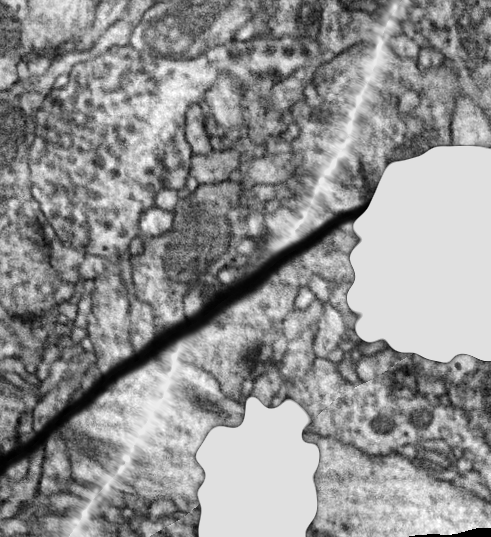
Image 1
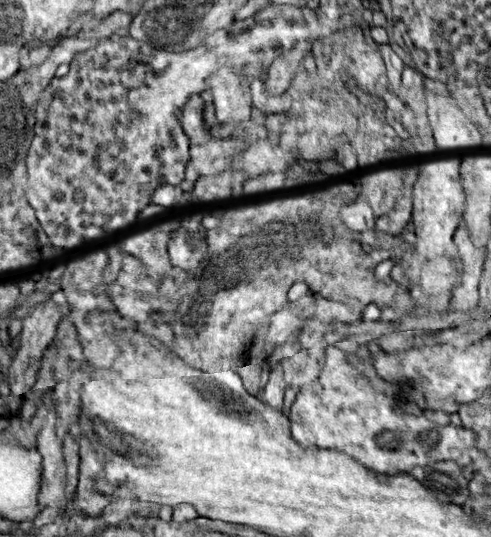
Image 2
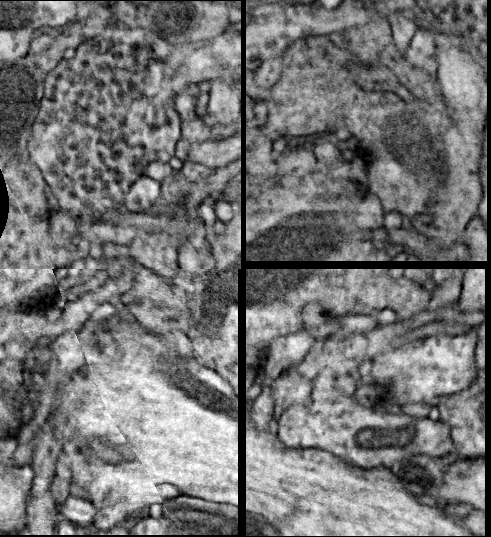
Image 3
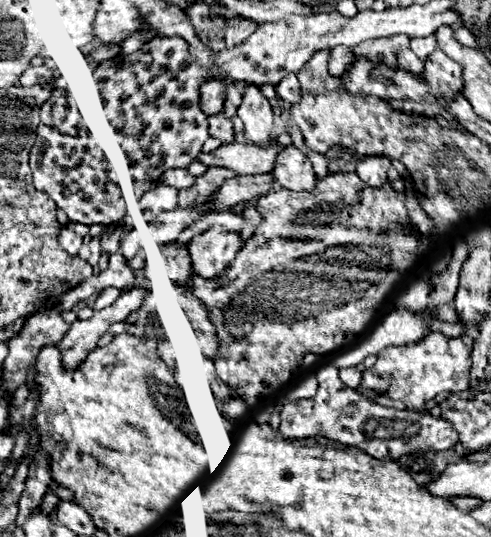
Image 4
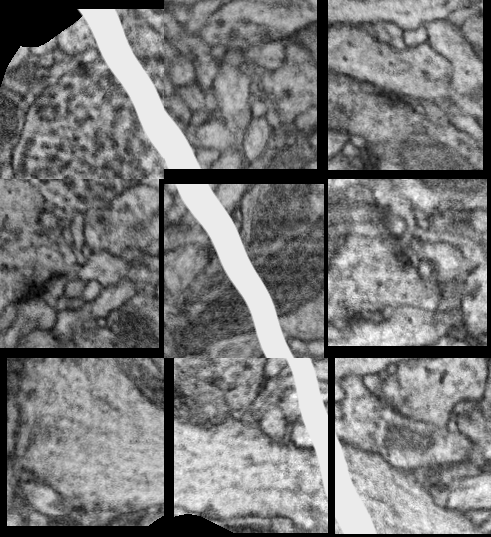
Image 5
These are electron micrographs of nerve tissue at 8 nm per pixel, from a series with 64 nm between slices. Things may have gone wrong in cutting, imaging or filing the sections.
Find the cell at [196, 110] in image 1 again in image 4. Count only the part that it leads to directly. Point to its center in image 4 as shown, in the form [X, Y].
[213, 94]

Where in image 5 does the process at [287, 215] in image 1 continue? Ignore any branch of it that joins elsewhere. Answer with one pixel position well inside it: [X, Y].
[254, 139]

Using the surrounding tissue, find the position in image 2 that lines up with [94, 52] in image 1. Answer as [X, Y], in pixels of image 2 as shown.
[94, 40]

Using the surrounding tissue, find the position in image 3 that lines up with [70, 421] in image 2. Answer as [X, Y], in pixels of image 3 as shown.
[65, 441]

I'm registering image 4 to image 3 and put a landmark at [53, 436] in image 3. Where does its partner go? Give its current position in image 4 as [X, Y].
[51, 437]

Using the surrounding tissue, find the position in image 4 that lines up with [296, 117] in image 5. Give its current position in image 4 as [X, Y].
[330, 146]

